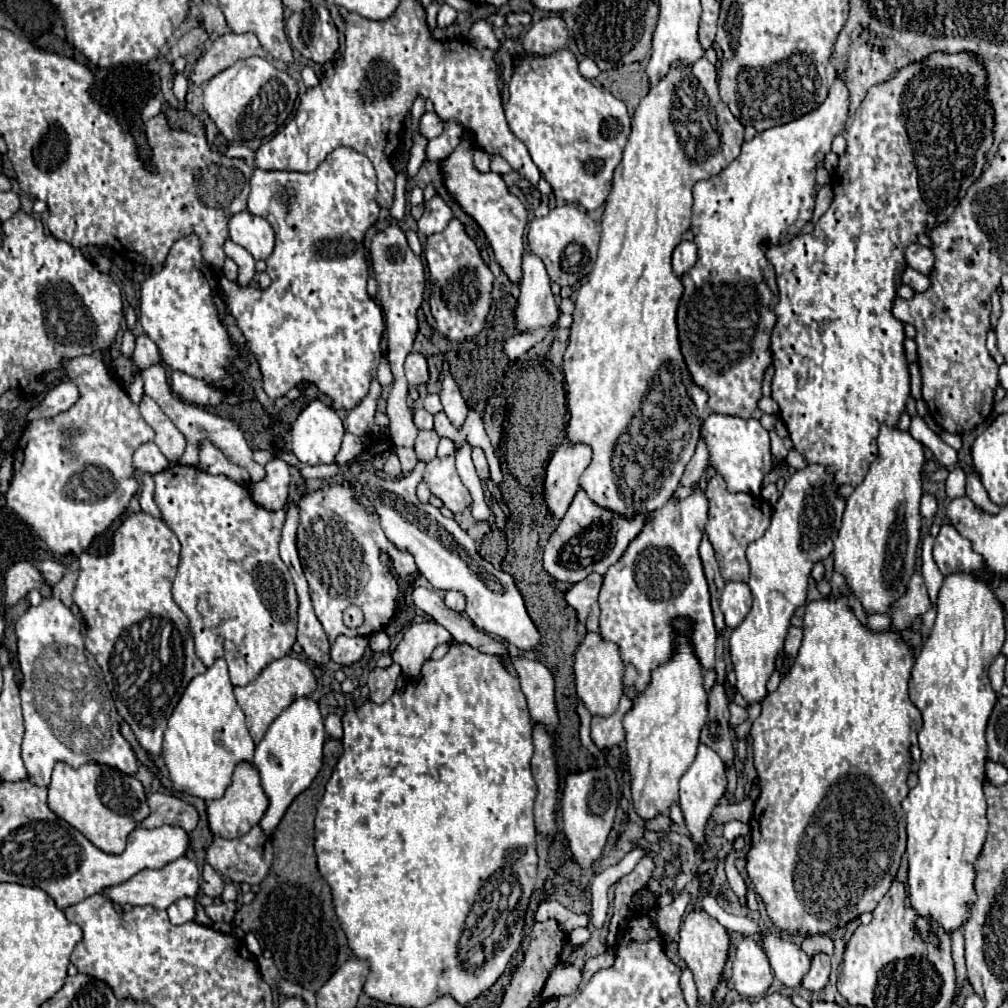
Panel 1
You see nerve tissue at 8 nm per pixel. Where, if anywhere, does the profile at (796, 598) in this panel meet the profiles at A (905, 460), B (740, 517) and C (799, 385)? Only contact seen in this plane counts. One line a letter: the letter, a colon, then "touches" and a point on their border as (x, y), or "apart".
A: touches (839, 528)
B: touches (754, 541)
C: touches (829, 469)

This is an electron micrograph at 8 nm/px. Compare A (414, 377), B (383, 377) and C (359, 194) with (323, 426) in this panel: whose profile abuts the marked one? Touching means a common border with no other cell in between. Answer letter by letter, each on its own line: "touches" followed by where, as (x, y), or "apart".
A: apart
B: apart
C: touches (335, 409)

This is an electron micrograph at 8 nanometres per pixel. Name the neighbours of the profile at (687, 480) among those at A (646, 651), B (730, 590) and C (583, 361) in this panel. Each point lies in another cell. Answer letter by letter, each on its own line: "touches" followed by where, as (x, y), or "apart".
A: touches (688, 493)
B: apart
C: touches (687, 464)

